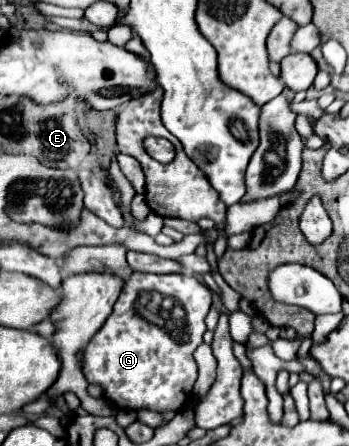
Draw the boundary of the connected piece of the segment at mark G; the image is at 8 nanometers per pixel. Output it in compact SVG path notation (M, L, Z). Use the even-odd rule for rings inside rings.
M133 272L123 284L123 290L113 306L111 316L101 330L81 352L81 368L89 384L101 384L105 396L119 408L179 412L197 380L197 364L193 360L195 348L203 342L205 316L211 308L211 290L201 284L193 274L141 274Z

